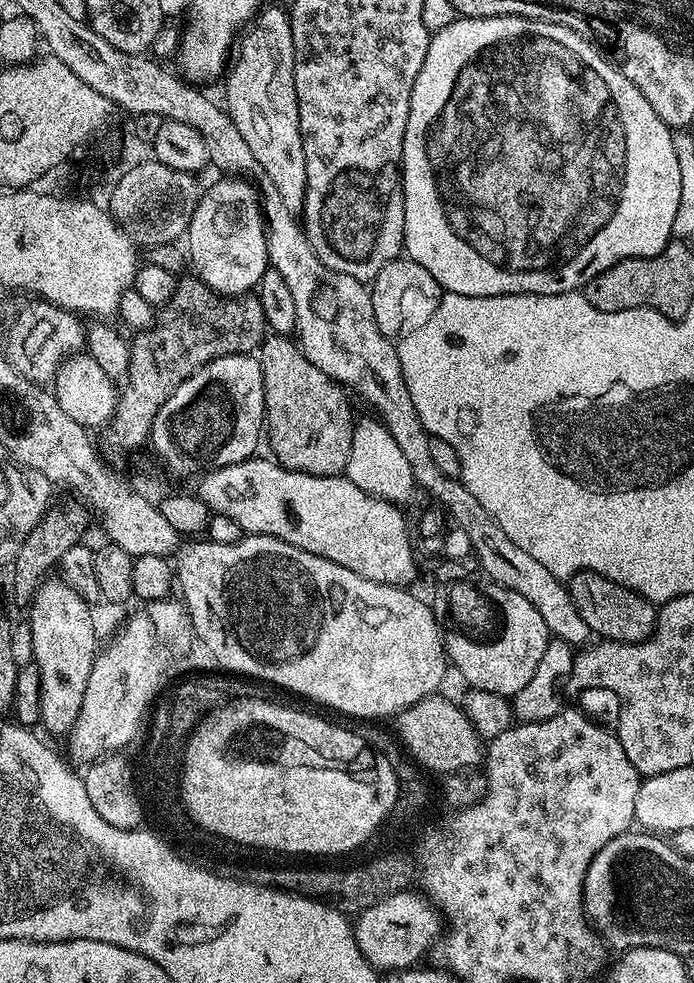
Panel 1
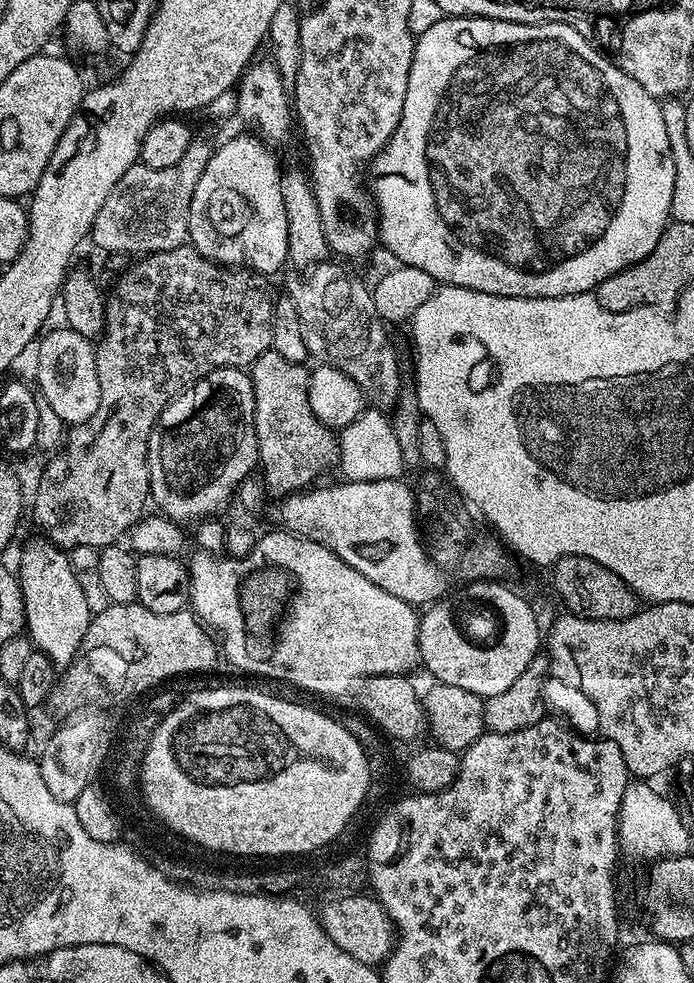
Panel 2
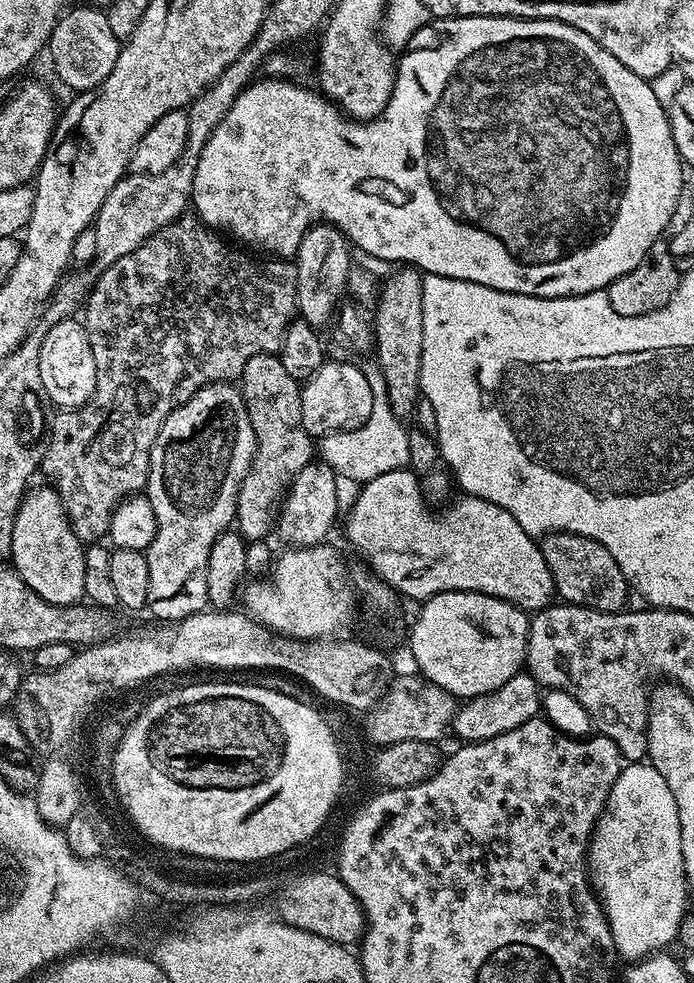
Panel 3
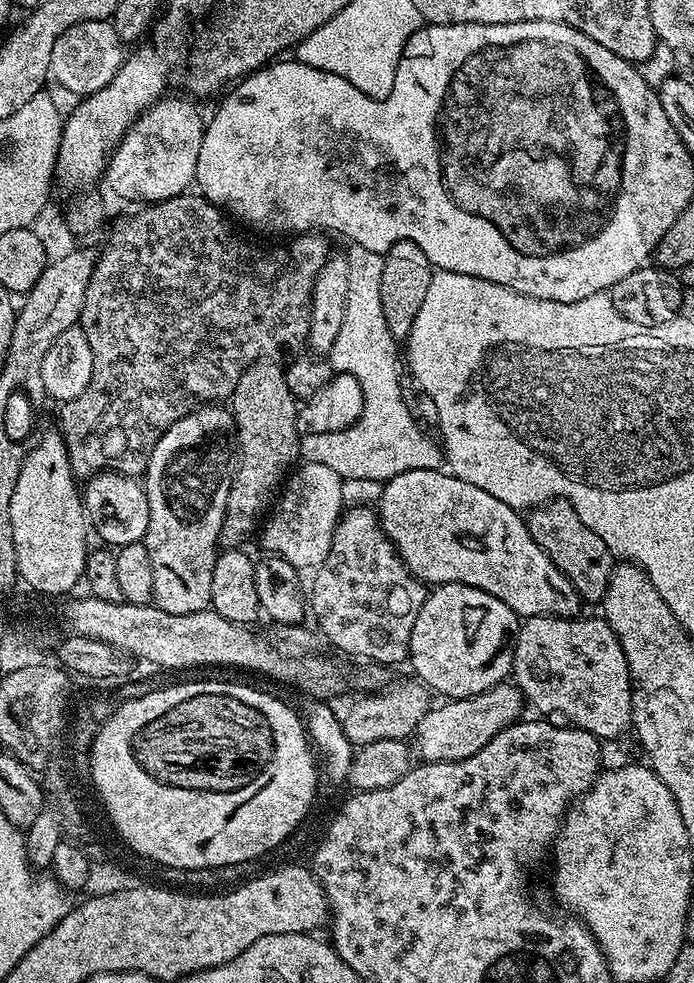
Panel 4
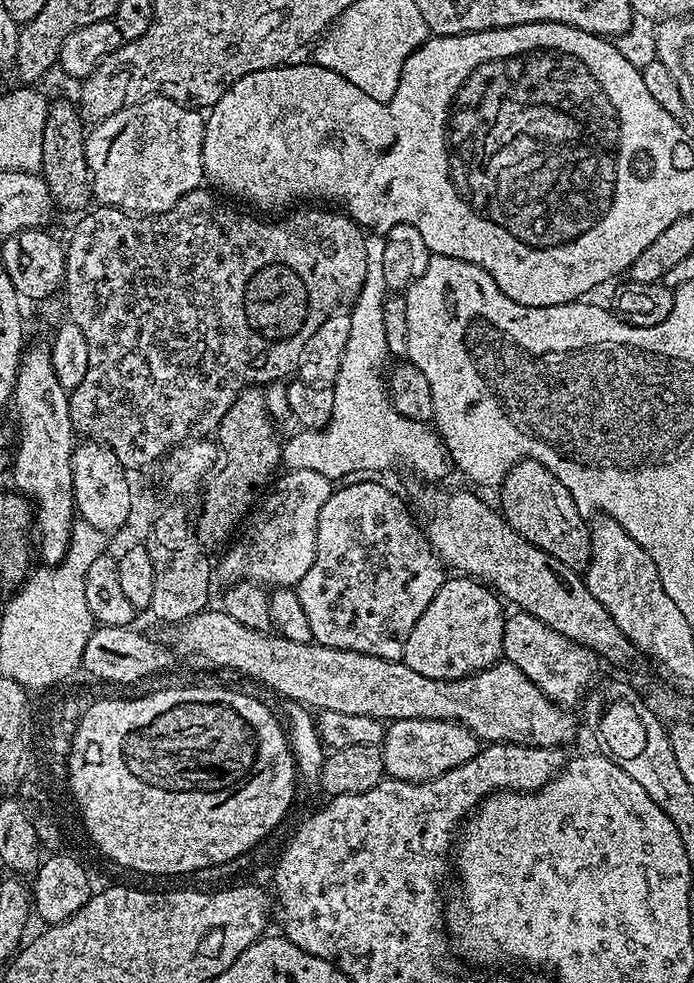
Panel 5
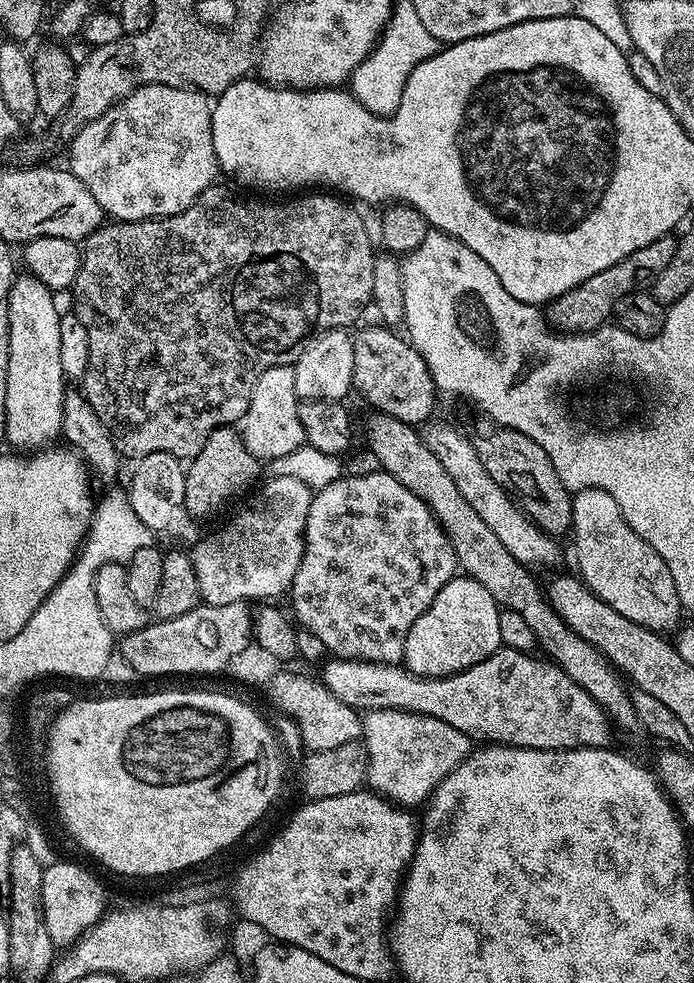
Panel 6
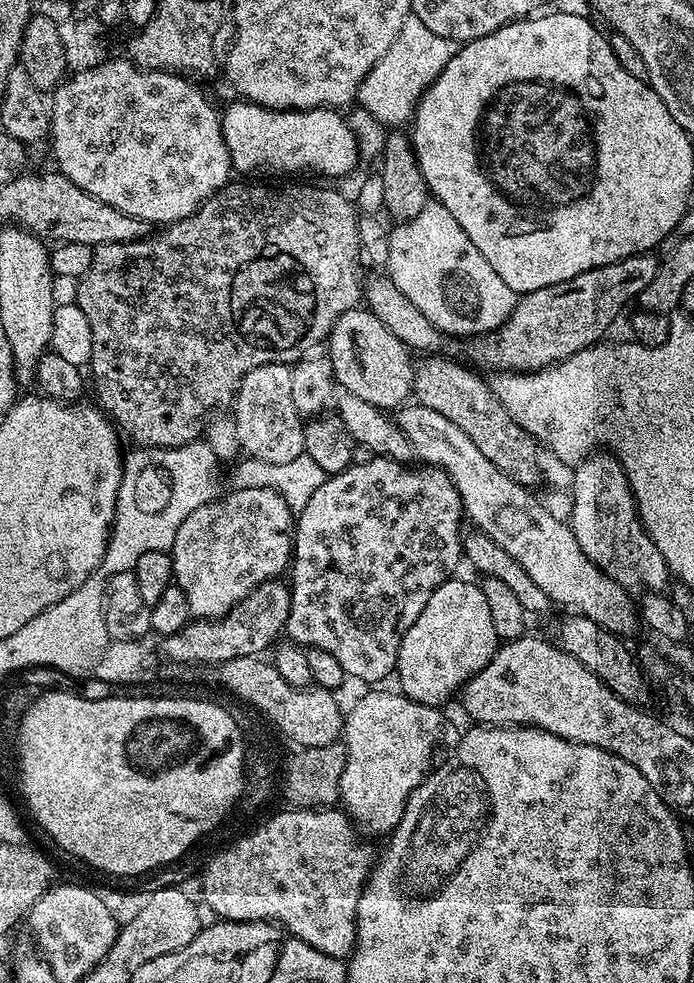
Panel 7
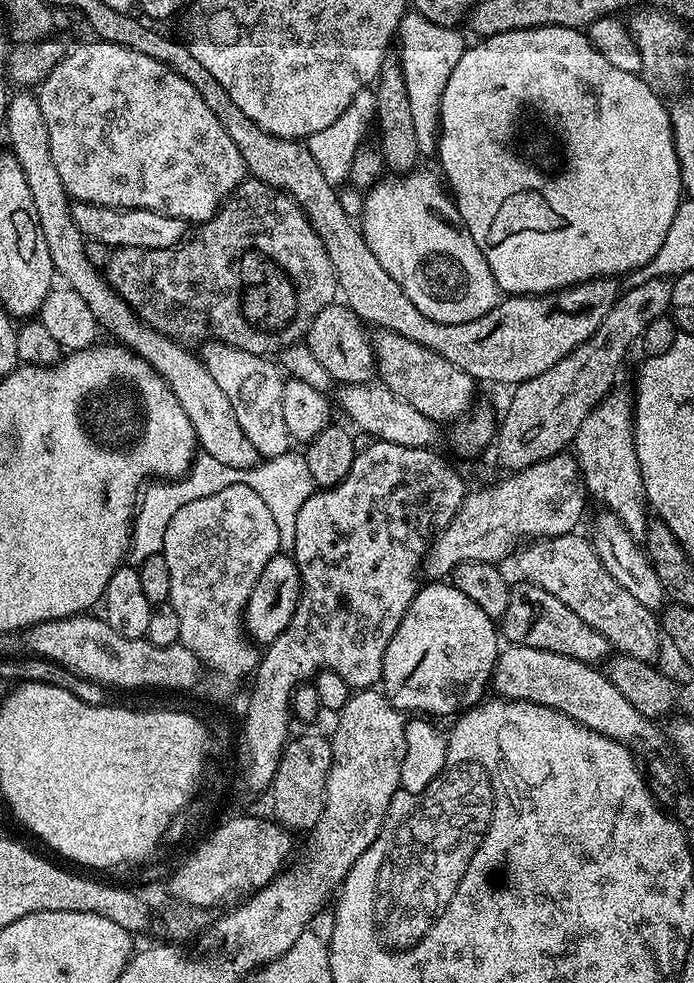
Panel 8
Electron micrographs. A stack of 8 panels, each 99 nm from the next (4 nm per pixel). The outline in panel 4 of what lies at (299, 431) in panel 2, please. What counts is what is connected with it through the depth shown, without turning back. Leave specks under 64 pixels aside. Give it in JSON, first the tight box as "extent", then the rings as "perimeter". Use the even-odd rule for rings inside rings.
{"extent":[220,360,301,549],"perimeter":[[[257,360],[238,378],[238,386],[234,386],[230,397],[230,411],[236,423],[234,444],[238,449],[238,463],[220,531],[220,544],[225,549],[244,546],[248,535],[257,531],[258,521],[269,511],[278,489],[297,463],[301,437],[296,425],[297,409],[298,401],[290,394],[290,386],[286,386],[284,368],[279,363]]]}

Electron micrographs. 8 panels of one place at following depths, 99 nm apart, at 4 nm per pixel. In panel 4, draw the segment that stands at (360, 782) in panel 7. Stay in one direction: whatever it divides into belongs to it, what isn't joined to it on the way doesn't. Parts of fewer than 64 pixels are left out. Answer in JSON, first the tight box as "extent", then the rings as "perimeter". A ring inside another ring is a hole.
{"extent":[414,682,526,761],"perimeter":[[[514,682],[496,684],[481,696],[468,696],[465,700],[448,700],[429,707],[428,712],[418,722],[414,733],[414,752],[421,761],[461,760],[478,754],[494,734],[521,719],[520,711],[526,708],[524,693]]]}

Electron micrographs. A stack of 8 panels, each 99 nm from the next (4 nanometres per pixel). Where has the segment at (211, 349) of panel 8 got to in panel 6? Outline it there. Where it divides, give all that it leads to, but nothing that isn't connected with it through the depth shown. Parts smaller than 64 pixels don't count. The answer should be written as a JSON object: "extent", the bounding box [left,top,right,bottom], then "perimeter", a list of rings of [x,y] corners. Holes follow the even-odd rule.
{"extent":[240,365,305,462],"perimeter":[[[292,365],[271,367],[255,383],[250,406],[240,421],[240,433],[246,448],[261,462],[285,457],[305,445],[302,422],[297,410],[300,399],[294,385]]]}

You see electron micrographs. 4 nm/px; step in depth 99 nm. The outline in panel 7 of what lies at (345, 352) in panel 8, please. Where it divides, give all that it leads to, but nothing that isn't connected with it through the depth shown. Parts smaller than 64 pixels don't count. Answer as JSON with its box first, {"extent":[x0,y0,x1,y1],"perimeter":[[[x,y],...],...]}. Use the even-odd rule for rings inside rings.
{"extent":[326,307,416,410],"perimeter":[[[367,307],[346,310],[346,314],[334,322],[326,347],[326,358],[332,363],[332,373],[339,387],[385,410],[396,410],[409,403],[416,373],[413,353],[401,340],[394,338],[394,334],[390,334]]]}

